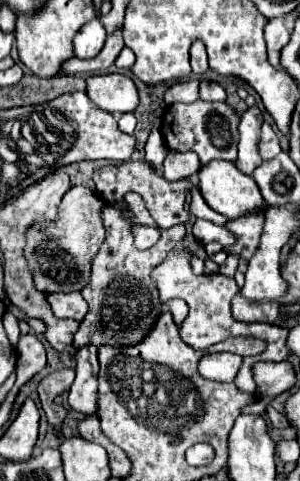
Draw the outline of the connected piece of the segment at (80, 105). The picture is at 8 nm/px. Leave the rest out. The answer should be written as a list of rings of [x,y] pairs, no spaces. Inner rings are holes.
[[[77,91],[77,93],[69,93],[69,95],[61,95],[57,99],[53,99],[49,103],[51,109],[63,113],[67,119],[73,119],[77,123],[75,133],[77,139],[71,147],[58,160],[58,166],[65,166],[77,161],[91,161],[91,159],[109,159],[109,161],[127,161],[133,155],[135,149],[135,137],[121,133],[117,127],[117,121],[111,113],[99,109],[97,105],[93,105],[93,101],[87,97],[85,91]]]

